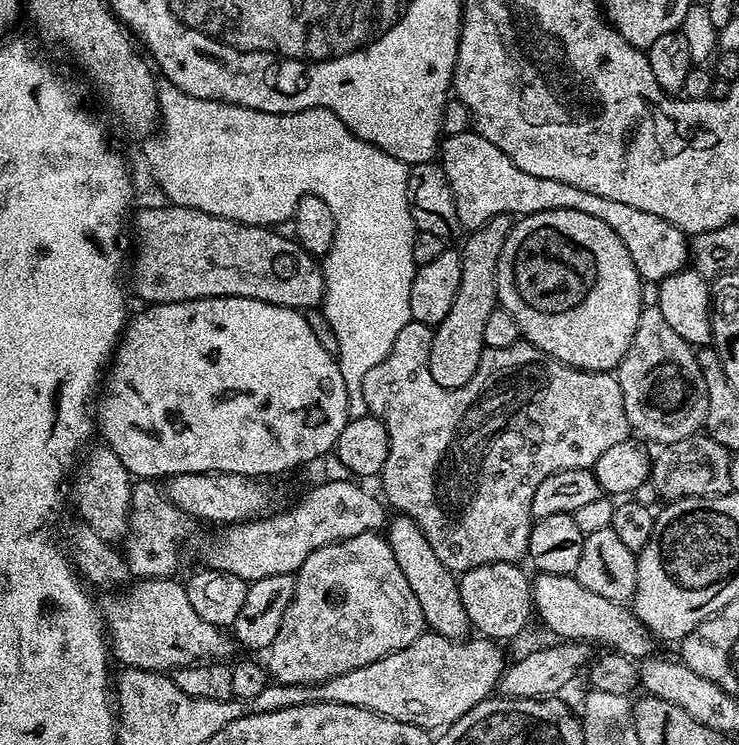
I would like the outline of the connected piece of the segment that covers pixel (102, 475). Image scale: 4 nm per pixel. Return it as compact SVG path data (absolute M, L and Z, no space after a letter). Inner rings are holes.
M99 446L83 457L76 476L76 504L80 507L79 519L98 534L107 544L116 546L127 537L128 519L132 516L132 473L122 466L118 454L106 446Z

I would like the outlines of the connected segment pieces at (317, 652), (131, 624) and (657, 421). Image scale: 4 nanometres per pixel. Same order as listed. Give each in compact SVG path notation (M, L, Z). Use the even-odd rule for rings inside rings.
M367 532L322 546L302 562L294 575L294 598L286 618L282 618L278 638L266 652L266 667L275 683L324 683L335 675L370 666L392 652L402 651L426 632L422 606L418 606L418 598L414 598L414 590L410 590L410 582L406 582L383 535Z
M140 578L123 594L116 594L108 605L103 605L102 615L106 621L106 632L110 637L110 652L129 668L141 668L144 671L156 671L172 674L178 668L205 662L224 662L229 658L234 644L231 639L224 640L225 633L210 622L205 622L190 606L190 598L186 594L184 584L176 578L149 580Z
M660 308L640 311L634 342L630 342L630 350L626 350L614 375L622 386L629 429L633 433L641 432L636 434L645 441L657 440L660 446L673 444L687 436L695 436L703 429L708 395L696 348L666 323Z

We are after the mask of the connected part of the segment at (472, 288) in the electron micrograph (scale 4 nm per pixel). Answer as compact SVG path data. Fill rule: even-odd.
M495 216L490 218L481 228L473 228L463 237L464 248L459 249L462 262L462 282L458 282L458 294L454 294L454 306L450 306L450 314L435 325L430 346L430 378L443 388L461 388L474 378L478 370L478 362L484 353L482 333L490 310L498 307L496 299L496 275L498 274L498 258L502 254L502 246L506 246L506 238L510 234L513 217Z

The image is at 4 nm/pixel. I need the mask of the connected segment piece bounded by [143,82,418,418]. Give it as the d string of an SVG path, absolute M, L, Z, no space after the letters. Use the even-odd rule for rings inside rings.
M164 82L159 85L156 97L160 102L159 131L151 138L145 139L144 156L152 167L152 176L156 179L158 187L164 191L164 200L169 204L177 204L183 208L202 210L206 214L221 216L227 220L236 220L239 224L258 224L261 226L287 225L292 215L296 213L298 202L303 196L317 196L330 206L336 223L334 234L334 246L330 246L328 255L323 257L322 267L324 270L324 299L322 311L333 328L335 337L341 347L338 363L342 370L342 382L346 382L346 394L348 395L348 415L351 418L362 418L369 415L366 406L366 398L362 398L362 378L373 366L378 366L386 354L390 354L390 346L394 346L394 338L398 338L402 326L406 326L412 319L410 314L410 286L416 277L417 265L414 262L414 238L418 231L415 222L412 221L410 206L408 205L408 169L409 165L403 164L398 158L386 154L380 148L375 148L370 142L355 136L352 131L342 122L342 118L335 116L325 108L307 108L301 112L263 112L253 108L243 108L237 104L227 104L225 100L207 100L206 98L194 98L182 90L178 90L173 84Z

